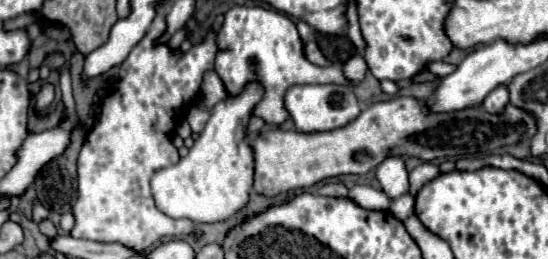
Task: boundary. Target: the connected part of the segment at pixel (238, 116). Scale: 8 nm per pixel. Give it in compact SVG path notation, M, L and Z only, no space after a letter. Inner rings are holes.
M252 83L242 95L216 103L190 153L152 177L154 203L164 215L172 219L186 217L194 223L216 223L234 217L248 203L252 189L252 147L244 131L256 99L260 99L260 85Z

